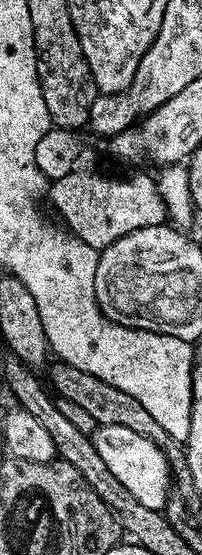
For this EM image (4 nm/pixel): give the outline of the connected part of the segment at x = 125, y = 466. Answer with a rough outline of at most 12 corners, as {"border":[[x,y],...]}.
{"border":[[97,426],[106,468],[138,504],[163,511],[172,467],[154,440]]}

